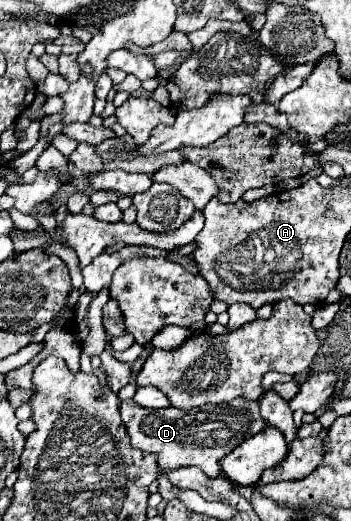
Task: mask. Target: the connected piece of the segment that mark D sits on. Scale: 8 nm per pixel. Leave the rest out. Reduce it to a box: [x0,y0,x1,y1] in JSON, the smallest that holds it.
[119,398,265,478]

